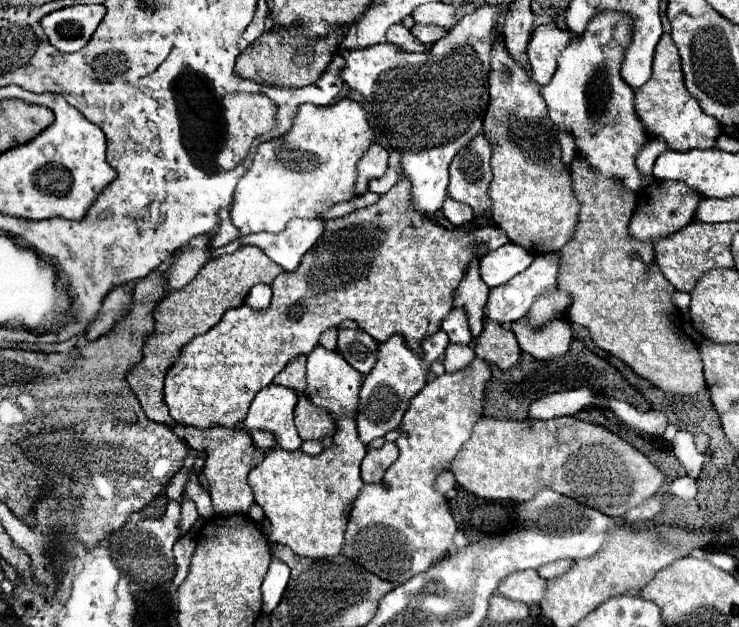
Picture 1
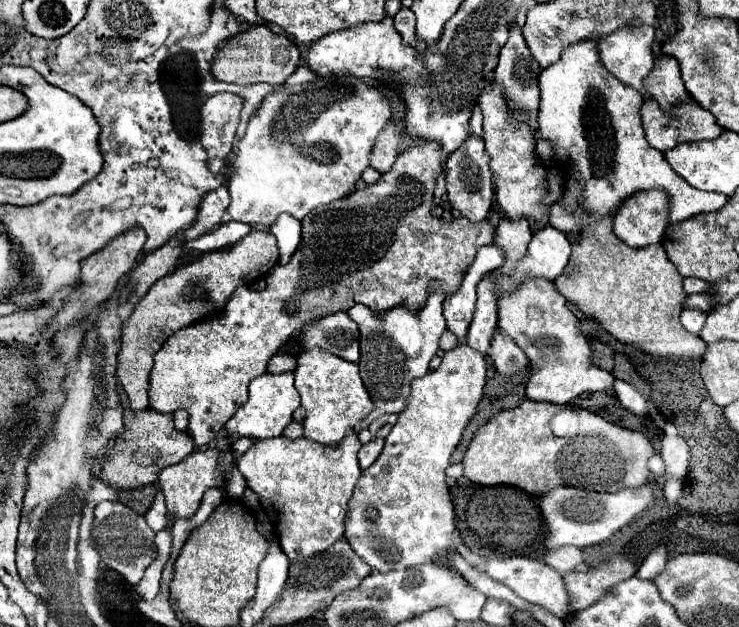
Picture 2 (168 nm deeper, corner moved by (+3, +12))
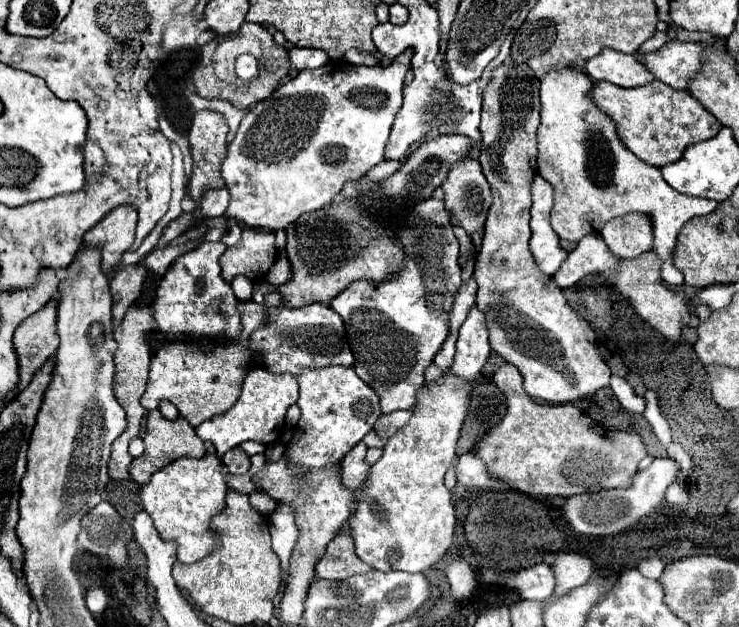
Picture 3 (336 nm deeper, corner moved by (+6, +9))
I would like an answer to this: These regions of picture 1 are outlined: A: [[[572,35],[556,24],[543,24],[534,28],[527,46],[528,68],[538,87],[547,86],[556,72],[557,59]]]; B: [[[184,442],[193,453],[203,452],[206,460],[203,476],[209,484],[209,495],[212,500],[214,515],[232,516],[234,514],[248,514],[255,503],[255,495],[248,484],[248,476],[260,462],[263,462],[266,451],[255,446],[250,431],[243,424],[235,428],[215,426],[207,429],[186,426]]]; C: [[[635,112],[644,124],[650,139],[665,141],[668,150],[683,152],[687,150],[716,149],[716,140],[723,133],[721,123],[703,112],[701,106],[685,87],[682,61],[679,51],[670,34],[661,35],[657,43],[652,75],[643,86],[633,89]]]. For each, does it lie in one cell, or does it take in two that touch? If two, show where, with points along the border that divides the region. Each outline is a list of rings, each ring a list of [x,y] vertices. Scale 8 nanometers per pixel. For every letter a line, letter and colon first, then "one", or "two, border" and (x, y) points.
A: one
B: one
C: one

